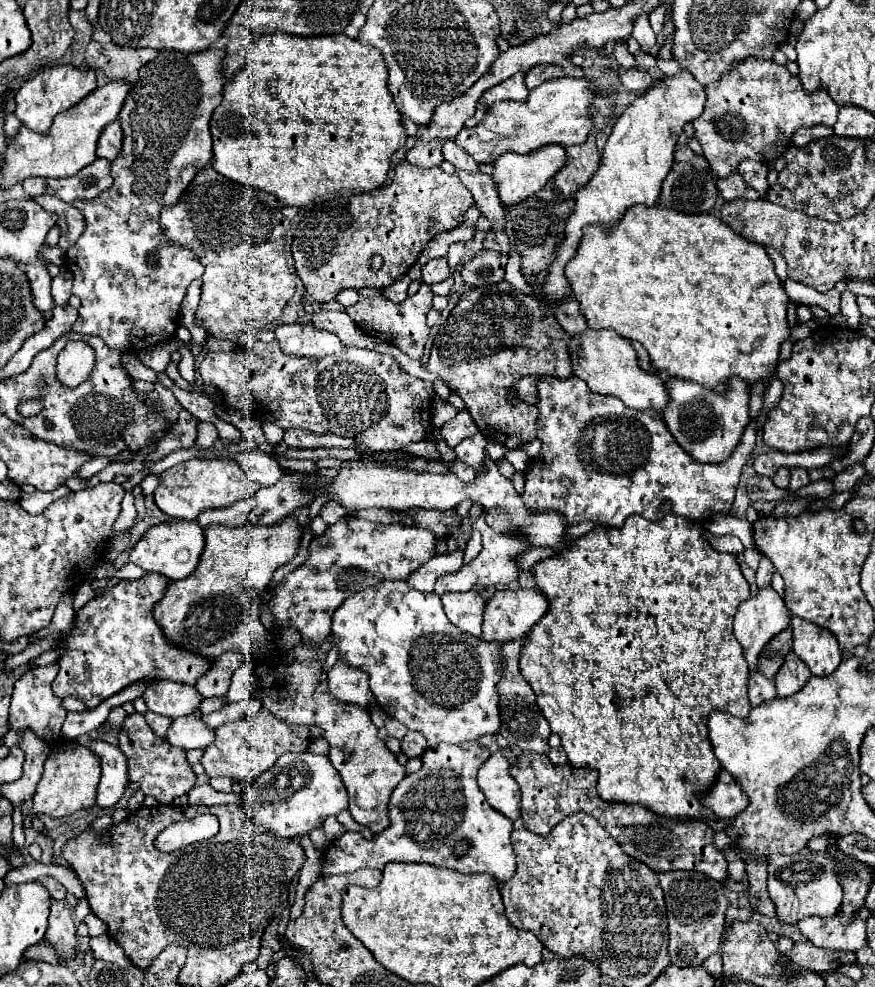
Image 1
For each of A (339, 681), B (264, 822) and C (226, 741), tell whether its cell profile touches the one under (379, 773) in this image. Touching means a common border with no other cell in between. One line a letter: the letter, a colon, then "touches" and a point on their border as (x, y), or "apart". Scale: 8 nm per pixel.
A: touches (343, 701)
B: touches (341, 779)
C: touches (282, 719)

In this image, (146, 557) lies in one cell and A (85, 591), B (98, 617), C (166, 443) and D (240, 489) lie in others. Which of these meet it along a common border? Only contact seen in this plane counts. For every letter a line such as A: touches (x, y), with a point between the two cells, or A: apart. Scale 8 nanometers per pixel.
A: apart
B: touches (159, 573)
C: apart
D: touches (182, 519)

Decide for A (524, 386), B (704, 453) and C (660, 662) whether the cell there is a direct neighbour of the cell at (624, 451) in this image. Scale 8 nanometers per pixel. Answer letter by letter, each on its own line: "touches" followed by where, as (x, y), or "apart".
A: touches (536, 390)
B: touches (694, 457)
C: touches (657, 518)

